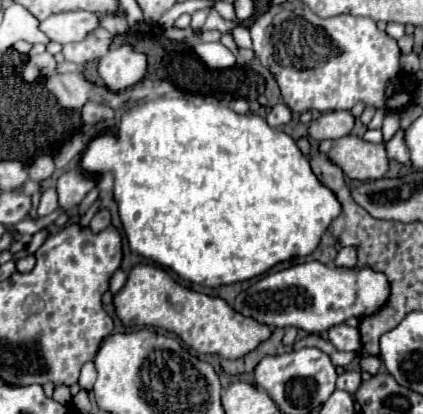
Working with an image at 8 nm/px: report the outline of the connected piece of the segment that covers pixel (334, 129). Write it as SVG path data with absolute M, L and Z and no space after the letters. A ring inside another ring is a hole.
M326 112L318 120L312 120L308 126L308 136L316 142L326 138L342 138L352 132L354 116L350 112Z

